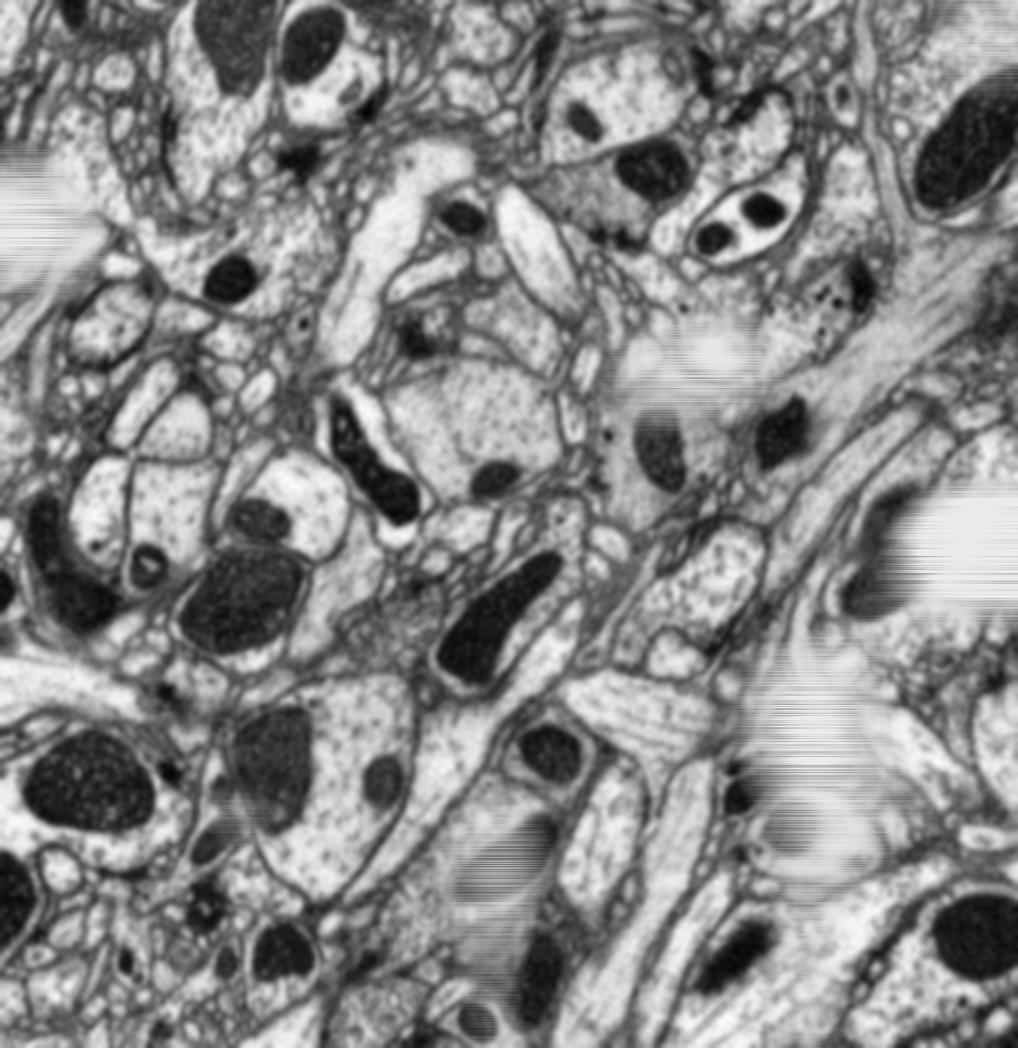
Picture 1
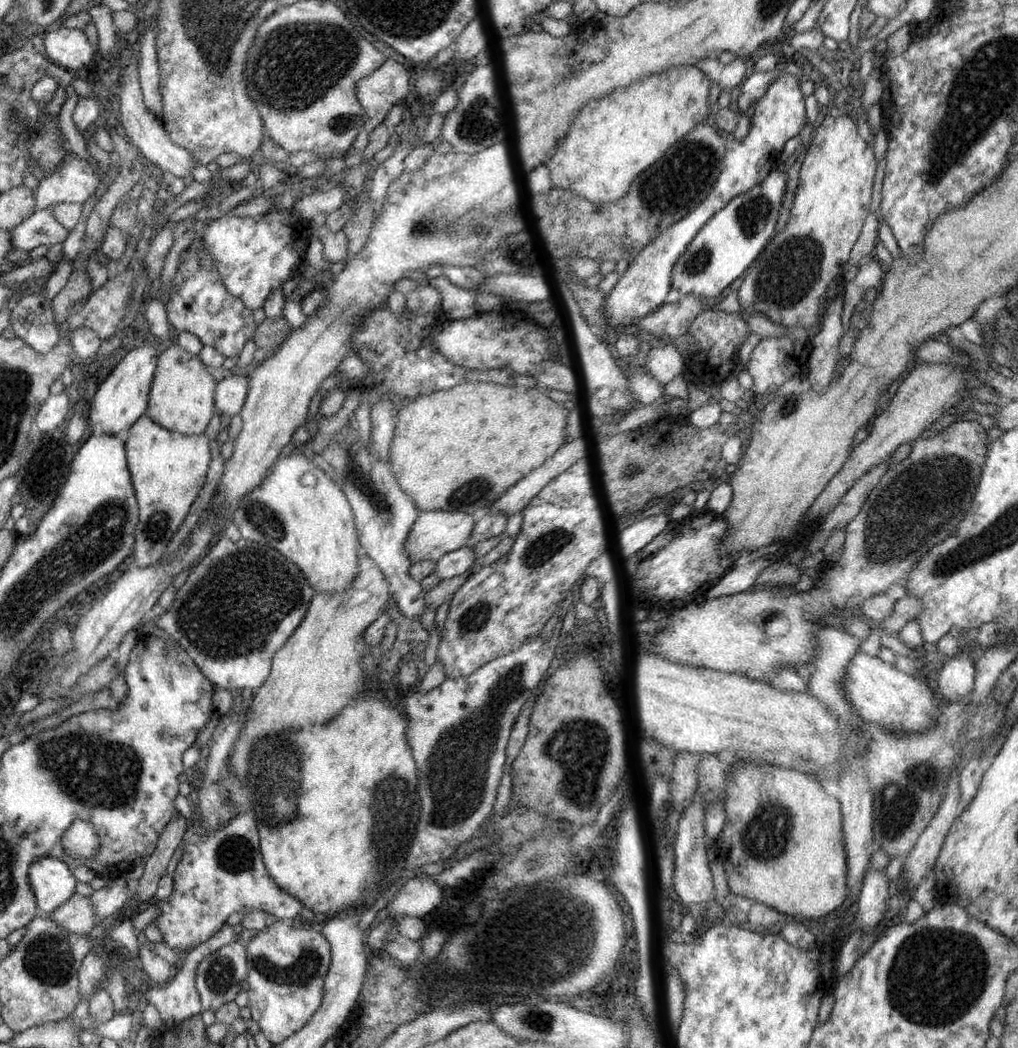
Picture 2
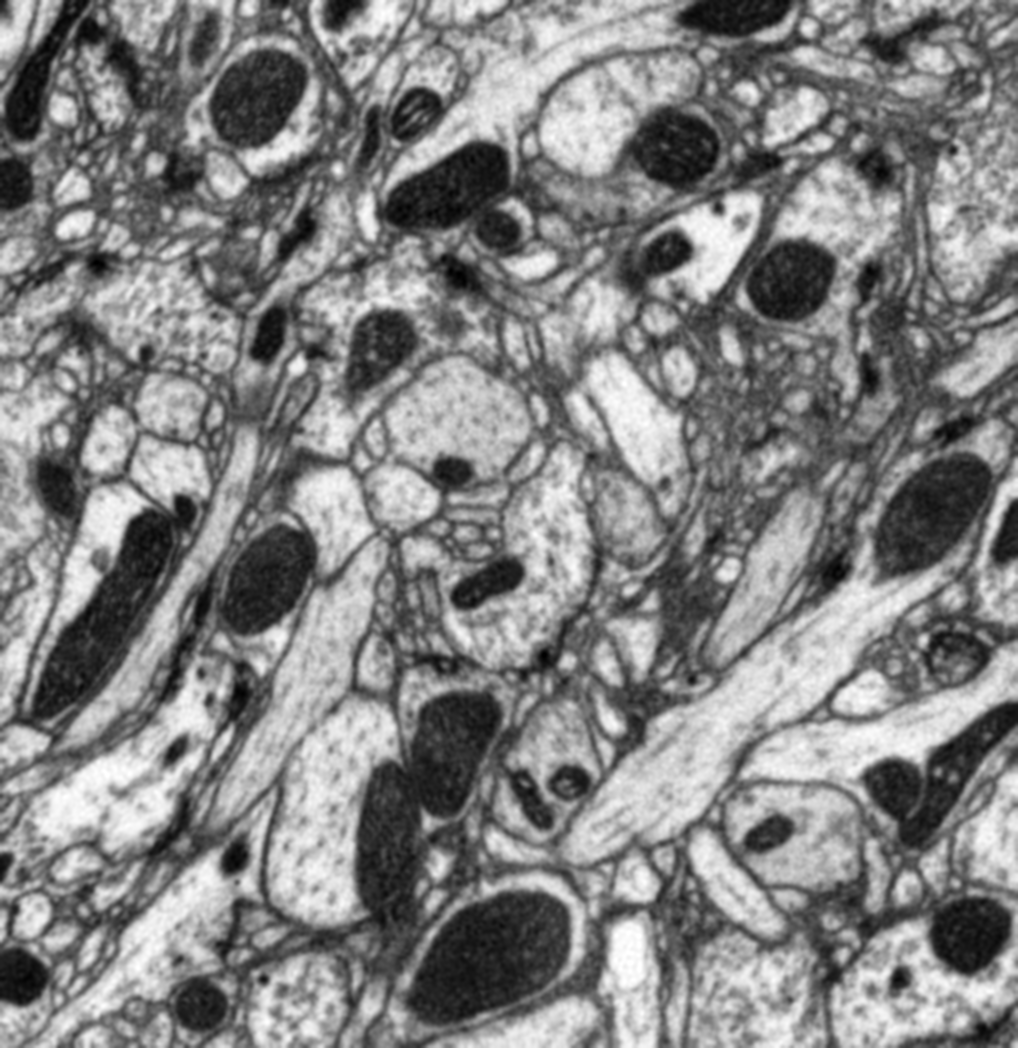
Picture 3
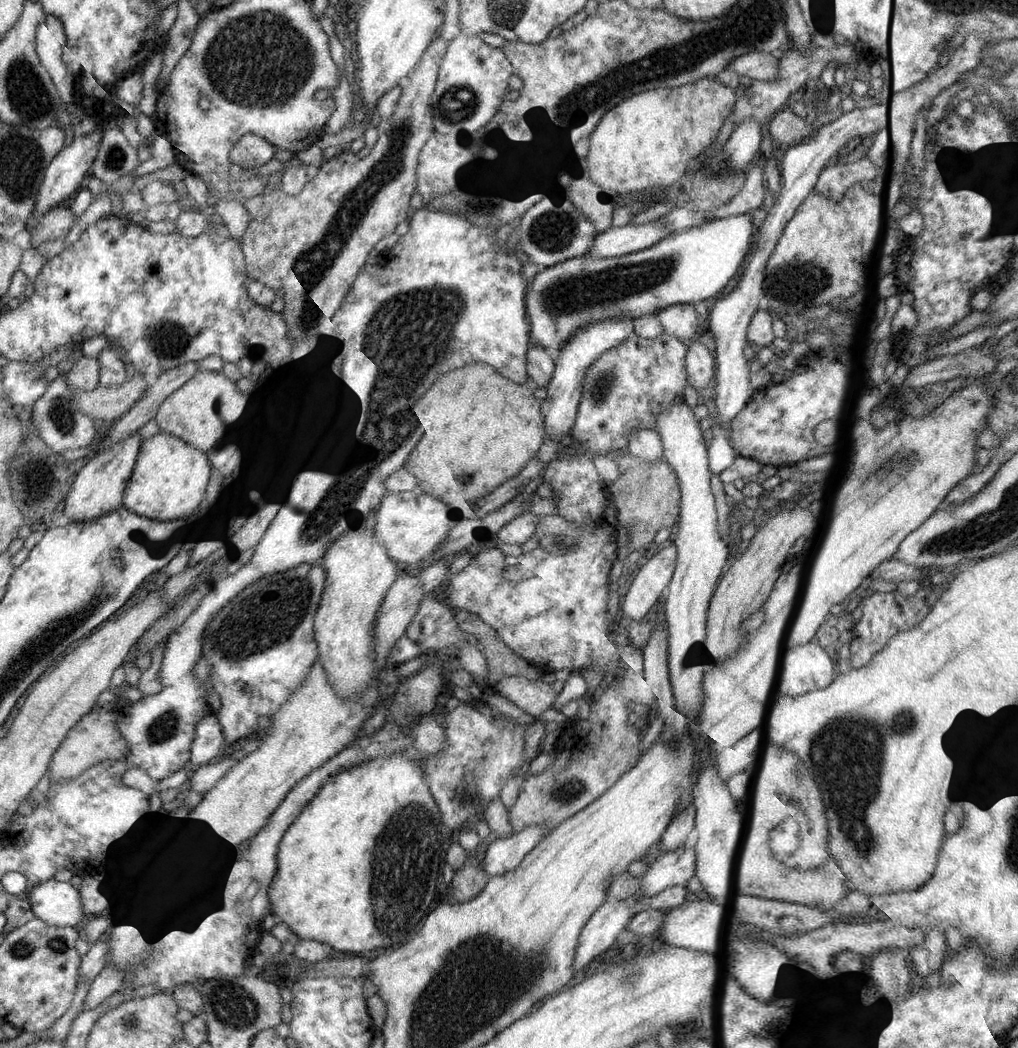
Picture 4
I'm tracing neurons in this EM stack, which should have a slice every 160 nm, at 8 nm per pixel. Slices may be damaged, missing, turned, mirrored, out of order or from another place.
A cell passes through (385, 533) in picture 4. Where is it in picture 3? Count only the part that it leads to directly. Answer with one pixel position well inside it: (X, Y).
(400, 498)

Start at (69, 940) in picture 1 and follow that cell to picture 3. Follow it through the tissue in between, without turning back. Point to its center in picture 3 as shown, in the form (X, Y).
(65, 932)

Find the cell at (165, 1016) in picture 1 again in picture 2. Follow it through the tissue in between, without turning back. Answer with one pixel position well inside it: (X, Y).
(219, 980)

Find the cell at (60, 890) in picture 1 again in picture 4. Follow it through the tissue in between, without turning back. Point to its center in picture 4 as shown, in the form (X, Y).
(56, 901)

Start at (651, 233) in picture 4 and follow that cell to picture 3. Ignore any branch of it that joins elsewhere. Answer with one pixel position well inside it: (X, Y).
(542, 258)

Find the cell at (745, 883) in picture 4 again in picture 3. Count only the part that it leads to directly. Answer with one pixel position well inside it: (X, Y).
(800, 834)

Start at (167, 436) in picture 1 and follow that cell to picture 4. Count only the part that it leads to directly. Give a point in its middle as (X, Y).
(205, 409)

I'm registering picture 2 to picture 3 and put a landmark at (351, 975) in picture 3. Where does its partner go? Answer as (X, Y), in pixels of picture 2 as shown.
(348, 969)

